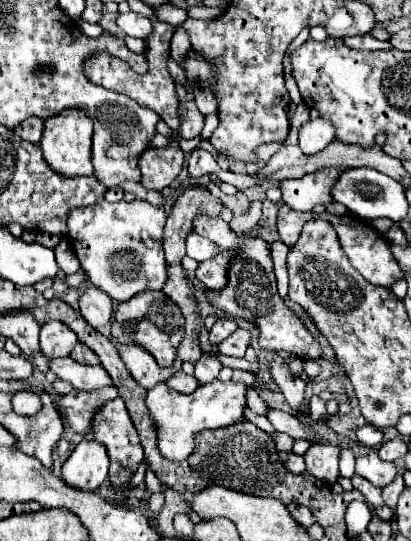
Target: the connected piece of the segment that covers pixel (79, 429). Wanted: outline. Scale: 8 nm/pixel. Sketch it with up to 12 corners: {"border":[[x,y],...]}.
{"border":[[72,390],[56,400],[60,418],[76,434],[92,432],[92,418],[118,390]]}

